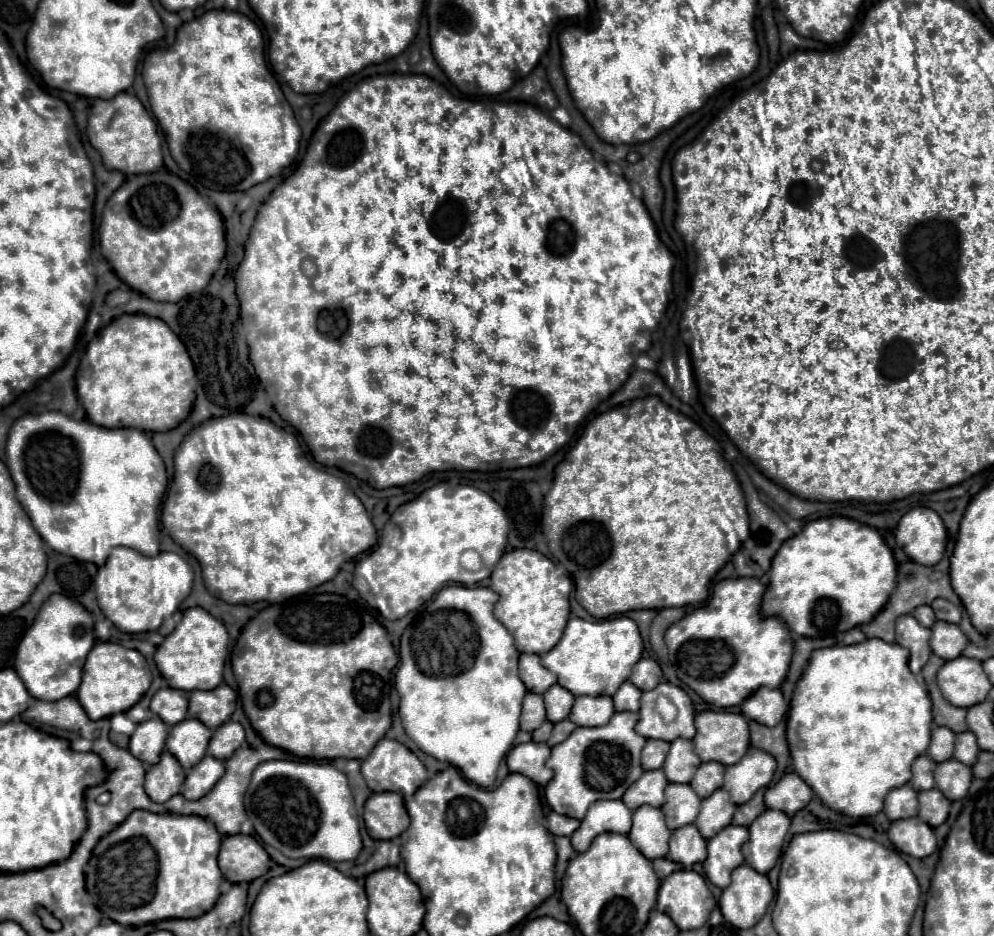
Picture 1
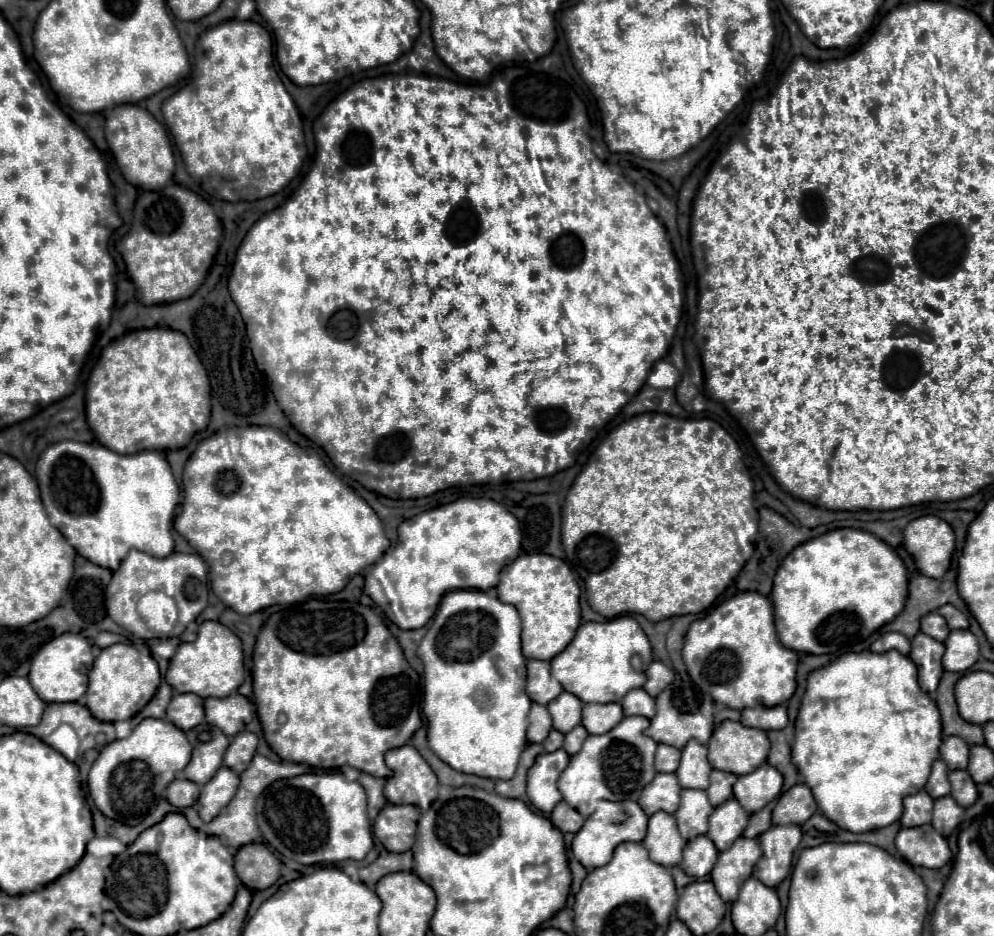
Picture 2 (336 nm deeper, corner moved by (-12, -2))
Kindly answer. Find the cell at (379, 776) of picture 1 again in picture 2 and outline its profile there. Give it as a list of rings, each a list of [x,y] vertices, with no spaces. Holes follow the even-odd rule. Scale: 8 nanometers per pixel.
[[[403,745],[385,753],[385,763],[393,771],[385,783],[385,797],[389,803],[411,803],[427,811],[437,799],[437,775],[425,759],[411,745]]]

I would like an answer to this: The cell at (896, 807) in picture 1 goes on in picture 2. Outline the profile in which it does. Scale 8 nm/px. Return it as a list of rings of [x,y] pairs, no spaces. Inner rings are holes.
[[[925,791],[909,795],[907,799],[903,799],[903,805],[905,805],[905,811],[901,817],[903,827],[919,827],[919,825],[931,823],[933,799]]]

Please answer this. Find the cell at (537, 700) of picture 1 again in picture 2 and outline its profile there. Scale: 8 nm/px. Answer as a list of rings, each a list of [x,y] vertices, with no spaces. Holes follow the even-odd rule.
[[[533,703],[529,713],[529,727],[527,727],[527,741],[529,743],[543,743],[553,727],[551,715],[545,705]]]

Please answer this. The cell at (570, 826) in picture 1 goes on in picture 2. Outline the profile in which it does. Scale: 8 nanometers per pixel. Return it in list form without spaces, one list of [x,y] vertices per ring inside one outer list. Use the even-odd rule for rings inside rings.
[[[565,801],[557,803],[557,807],[551,813],[551,821],[563,833],[577,833],[583,827],[583,823],[585,823],[585,819],[573,807],[569,807]]]

